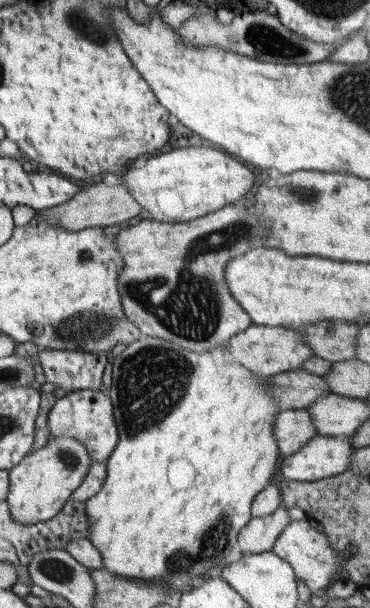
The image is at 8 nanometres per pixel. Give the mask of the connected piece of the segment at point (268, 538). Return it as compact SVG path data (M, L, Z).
M283 505L273 514L263 517L252 516L238 536L237 544L241 554L271 551L275 541L292 519L289 509Z

